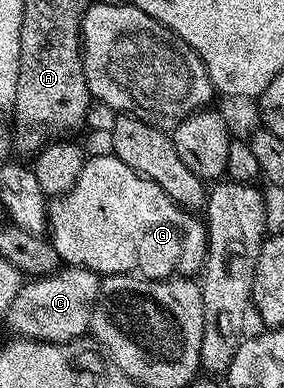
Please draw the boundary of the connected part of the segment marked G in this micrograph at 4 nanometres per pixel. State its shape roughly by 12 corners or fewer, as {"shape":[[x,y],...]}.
{"shape":[[114,154],[50,201],[64,265],[191,278],[206,223]]}

